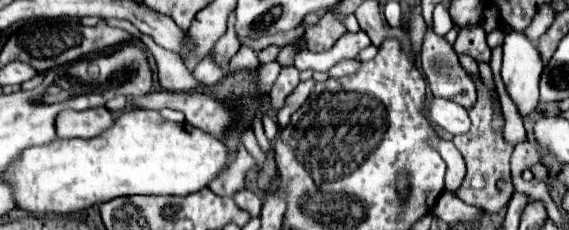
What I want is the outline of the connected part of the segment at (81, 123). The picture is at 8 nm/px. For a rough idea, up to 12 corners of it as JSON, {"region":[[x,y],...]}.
{"region":[[107,108],[63,110],[59,138],[93,138],[113,126]]}

